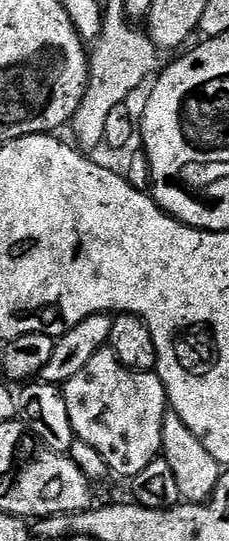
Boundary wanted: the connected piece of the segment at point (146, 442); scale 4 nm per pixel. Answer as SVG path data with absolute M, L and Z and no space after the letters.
M106 346L90 357L82 373L70 377L70 381L62 384L62 390L66 413L70 413L73 436L79 442L90 445L90 449L98 449L102 461L106 461L113 476L121 475L124 481L131 481L135 475L142 473L142 469L146 469L146 465L150 465L150 461L161 458L164 449L162 425L165 415L169 414L170 404L166 389L155 370L131 371L129 367L122 366L112 348Z

